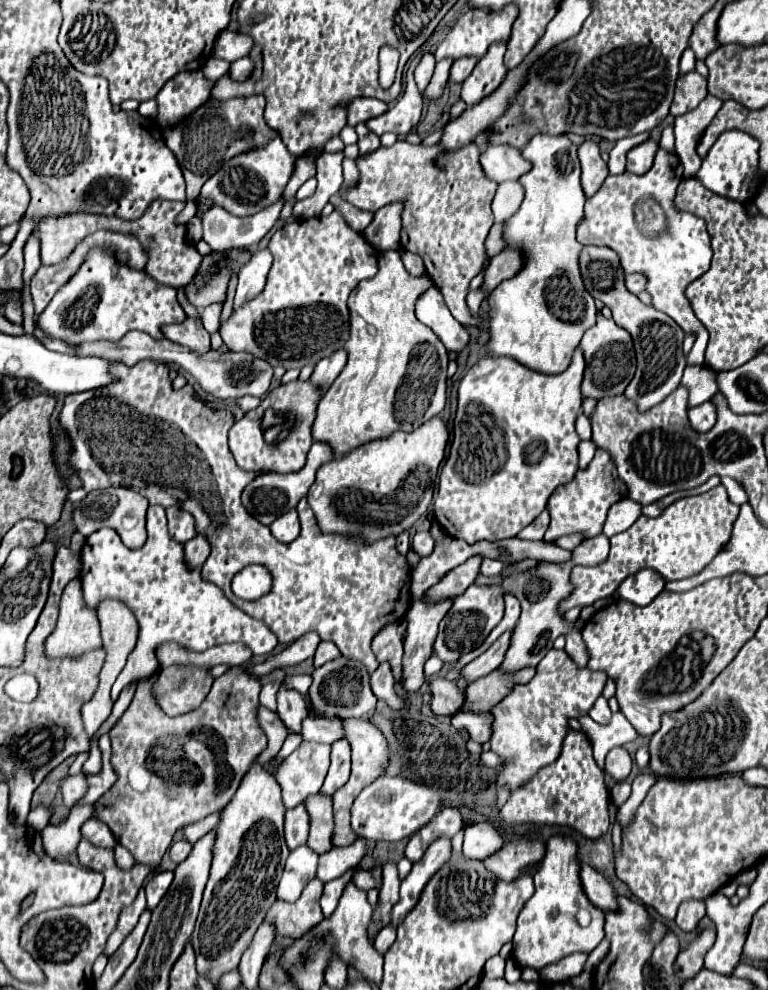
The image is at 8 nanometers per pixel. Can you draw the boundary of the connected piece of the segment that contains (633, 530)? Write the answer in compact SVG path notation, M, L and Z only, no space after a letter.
M717 486L701 496L681 498L667 506L661 516L641 516L629 530L611 538L609 558L597 566L573 566L573 594L561 602L561 610L573 606L591 606L595 600L609 598L617 586L631 574L643 568L659 570L665 580L689 578L701 572L729 542L733 524L739 516L739 506L729 502L723 486Z

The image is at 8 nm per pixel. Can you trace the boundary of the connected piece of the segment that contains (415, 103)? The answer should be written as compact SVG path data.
M419 56L413 58L413 62L411 62L411 68L407 72L407 88L403 90L397 104L393 108L389 108L383 116L371 118L367 122L367 128L371 128L373 132L379 132L379 136L385 134L385 132L409 134L411 128L417 126L421 112L423 112L423 98L421 98L421 92L415 86L413 76L411 76L417 62L419 62Z

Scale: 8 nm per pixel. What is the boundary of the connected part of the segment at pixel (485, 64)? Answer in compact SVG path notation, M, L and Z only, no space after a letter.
M495 42L487 50L487 54L477 62L471 76L463 82L461 98L467 102L467 106L479 104L483 98L487 98L491 92L499 88L507 74L507 66L503 62L503 54L507 50L507 42Z

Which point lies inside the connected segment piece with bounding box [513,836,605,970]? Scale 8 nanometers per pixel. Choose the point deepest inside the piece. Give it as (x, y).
(547, 930)

